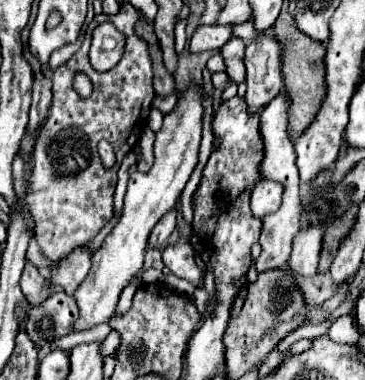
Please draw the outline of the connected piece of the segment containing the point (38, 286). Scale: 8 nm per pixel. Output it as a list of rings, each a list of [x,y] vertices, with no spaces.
[[[27,261],[25,271],[23,271],[23,279],[21,279],[21,291],[27,297],[27,301],[31,305],[41,305],[43,299],[51,297],[51,287],[47,283],[47,279]]]

